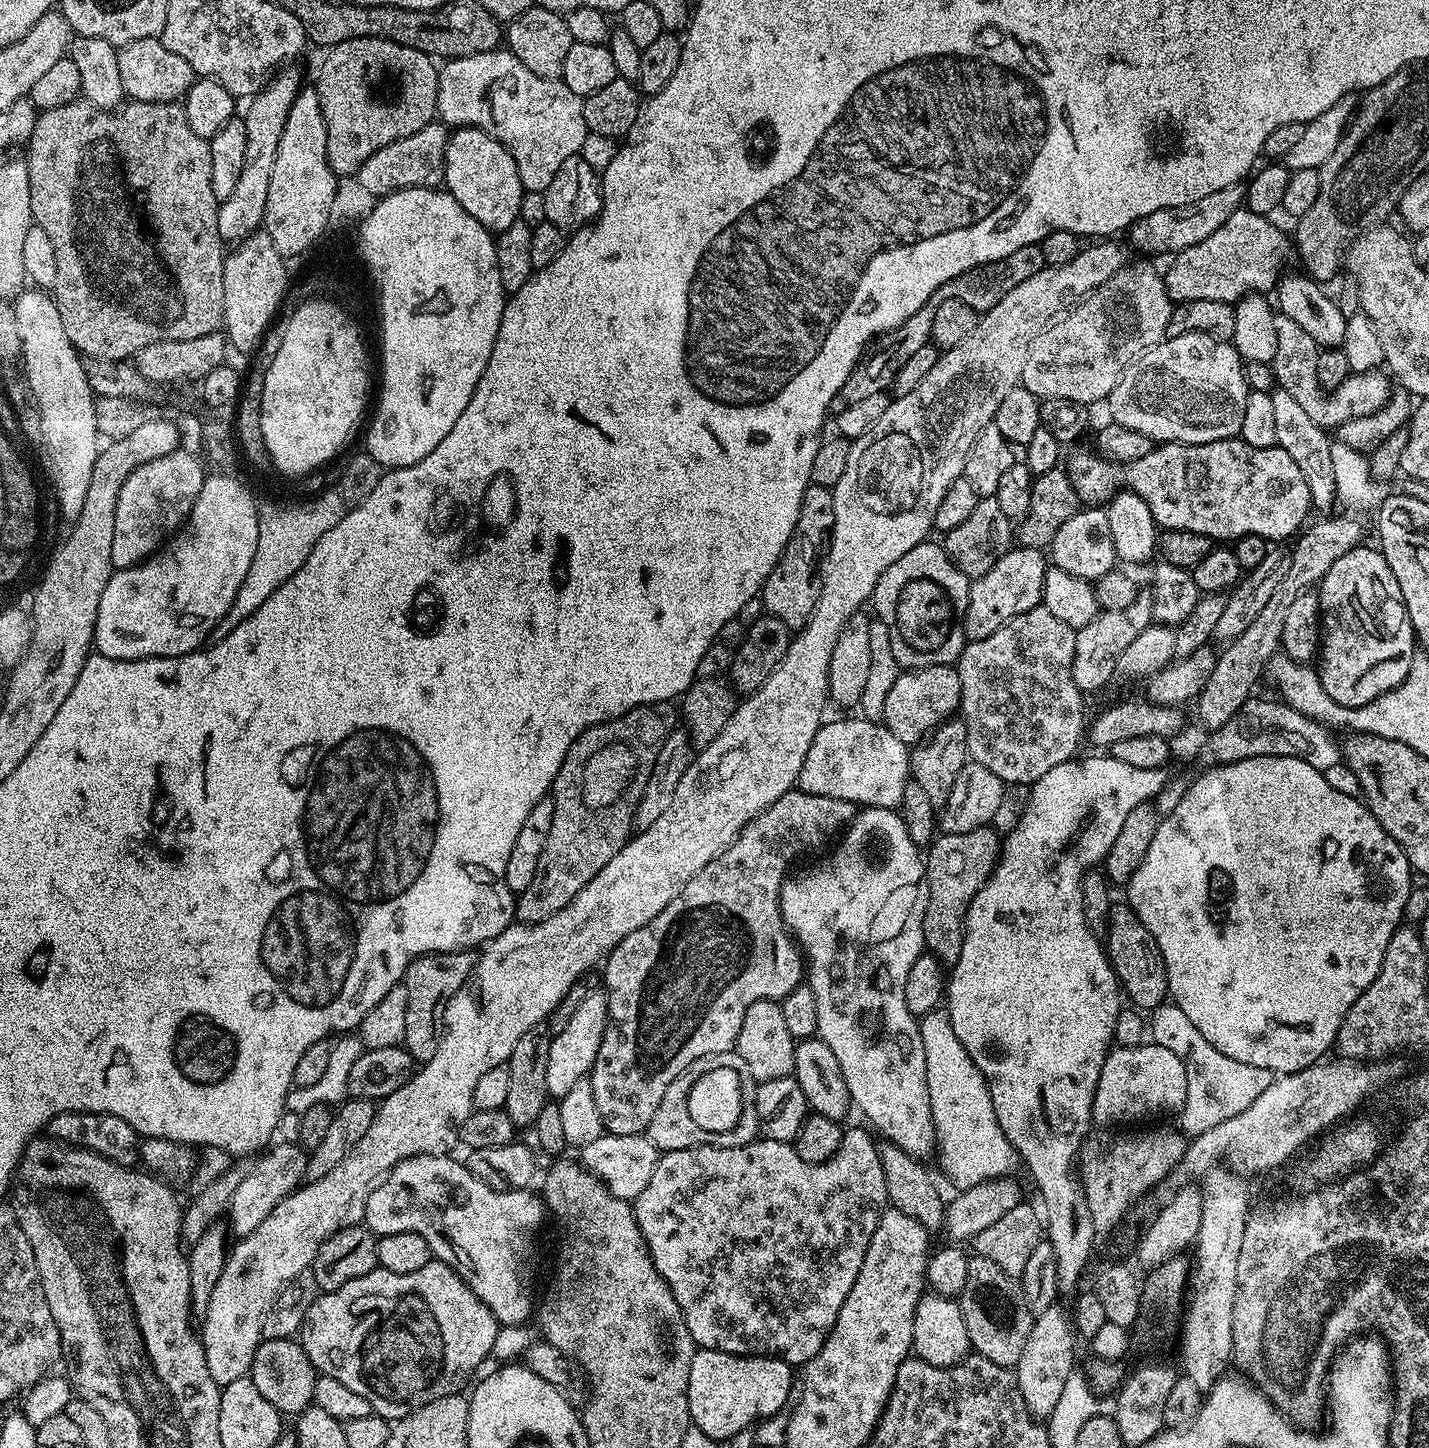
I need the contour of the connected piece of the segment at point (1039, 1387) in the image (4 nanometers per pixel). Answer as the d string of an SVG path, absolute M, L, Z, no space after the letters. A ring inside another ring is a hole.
M1053 1306L1035 1313L1030 1330L1030 1338L1026 1338L1026 1347L1022 1349L1022 1358L1018 1358L1016 1381L1018 1390L1022 1390L1022 1398L1026 1406L1037 1418L1046 1418L1058 1406L1058 1398L1062 1395L1062 1386L1066 1386L1066 1378L1077 1367L1076 1343L1072 1322L1067 1311L1060 1306Z

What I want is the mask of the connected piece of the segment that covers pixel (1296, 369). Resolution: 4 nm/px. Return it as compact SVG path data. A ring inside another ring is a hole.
M1279 314L1274 318L1274 330L1278 334L1278 350L1274 350L1271 365L1276 375L1277 385L1282 390L1286 390L1286 394L1291 394L1301 404L1302 410L1306 410L1306 415L1314 422L1318 422L1320 428L1337 430L1351 419L1374 414L1375 411L1382 410L1393 396L1393 381L1380 370L1350 374L1344 379L1342 386L1327 392L1318 382L1316 369L1318 346L1314 338L1310 338L1310 334L1306 334L1306 330L1298 326L1298 322Z

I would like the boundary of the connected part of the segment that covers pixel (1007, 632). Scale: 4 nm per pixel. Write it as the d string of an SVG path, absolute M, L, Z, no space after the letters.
M1041 606L1018 614L994 630L990 638L968 640L960 652L954 667L962 686L958 712L966 726L968 755L971 763L994 770L1005 785L1031 786L1042 774L1077 755L1076 747L1080 740L1082 744L1086 732L1086 716L1084 720L1085 697L1078 690L1072 673L1075 637L1075 628L1066 626L1066 622Z

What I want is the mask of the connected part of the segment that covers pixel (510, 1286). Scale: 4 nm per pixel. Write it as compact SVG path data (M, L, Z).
M451 1155L447 1156L411 1156L402 1162L398 1162L389 1170L388 1175L383 1177L382 1182L377 1183L372 1193L368 1196L366 1202L366 1210L364 1211L363 1223L376 1233L377 1237L386 1234L402 1234L403 1232L417 1232L422 1234L422 1238L426 1238L426 1242L430 1246L433 1257L441 1260L443 1264L448 1264L455 1270L459 1276L466 1282L466 1286L470 1289L487 1308L491 1310L496 1319L497 1325L512 1328L515 1324L524 1324L534 1312L534 1300L532 1304L532 1255L536 1252L536 1235L540 1232L540 1227L544 1224L544 1216L546 1220L546 1209L543 1199L539 1195L531 1196L528 1190L510 1190L509 1192L499 1192L490 1186L486 1186L486 1182L482 1182L474 1174L470 1174L467 1163L452 1160Z

